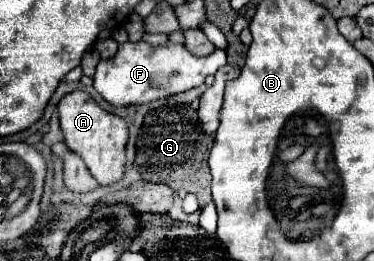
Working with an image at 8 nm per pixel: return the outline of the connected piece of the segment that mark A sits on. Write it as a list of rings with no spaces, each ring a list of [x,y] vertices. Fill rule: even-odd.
[[[71,92],[61,98],[59,106],[59,122],[65,136],[65,144],[71,152],[83,158],[93,178],[101,186],[111,186],[119,182],[125,174],[125,144],[127,144],[127,122],[119,116],[105,112],[87,92]]]

